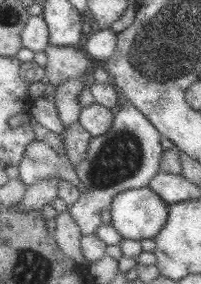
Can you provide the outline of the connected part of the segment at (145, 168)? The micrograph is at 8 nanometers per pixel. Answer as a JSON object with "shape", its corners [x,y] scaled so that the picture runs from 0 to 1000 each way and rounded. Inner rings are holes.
{"shape":[[[652,363],[572,387],[562,440],[522,479],[463,479],[423,556],[373,585],[393,637],[443,662],[433,683],[343,729],[408,831],[468,827],[502,782],[502,743],[537,739],[557,694],[597,673],[736,655],[801,602],[811,525],[791,461]]]}

